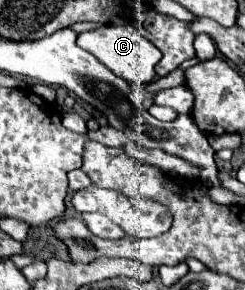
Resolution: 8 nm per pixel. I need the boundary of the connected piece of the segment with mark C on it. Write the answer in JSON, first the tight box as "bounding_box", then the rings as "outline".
{"bounding_box":[78,25,160,83],"outline":[[[106,25],[88,33],[80,33],[78,45],[128,83],[150,83],[156,75],[154,67],[160,61],[160,51],[134,25]]]}

